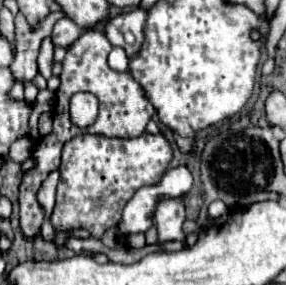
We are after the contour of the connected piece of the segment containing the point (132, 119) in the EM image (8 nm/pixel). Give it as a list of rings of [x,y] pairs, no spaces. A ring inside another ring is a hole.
[[[85,30],[79,40],[75,40],[69,50],[67,56],[63,60],[63,70],[61,70],[61,86],[55,92],[55,108],[53,108],[53,132],[43,136],[39,140],[39,148],[33,152],[37,166],[33,170],[29,170],[23,176],[23,184],[19,188],[19,206],[21,206],[21,230],[25,236],[33,238],[39,230],[41,230],[41,222],[43,222],[43,210],[39,206],[39,202],[35,200],[35,194],[41,186],[41,182],[47,178],[47,174],[51,170],[55,170],[59,166],[61,160],[61,150],[67,144],[67,140],[79,136],[79,134],[101,134],[107,138],[133,138],[133,136],[141,136],[145,132],[147,122],[153,118],[153,104],[143,96],[141,86],[131,78],[131,74],[127,72],[115,72],[109,68],[107,64],[107,54],[111,52],[111,44],[105,38],[105,34],[101,30]],[[77,92],[91,92],[97,96],[99,100],[99,116],[97,116],[97,124],[81,130],[77,126],[71,124],[69,120],[69,100],[73,94]]]

